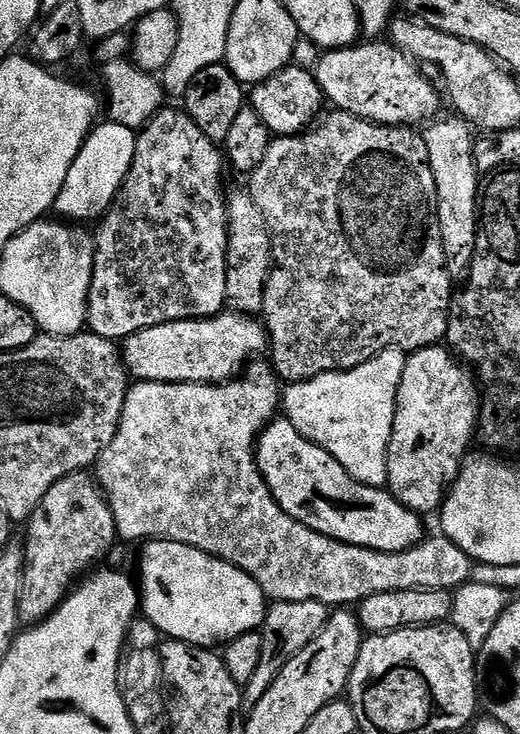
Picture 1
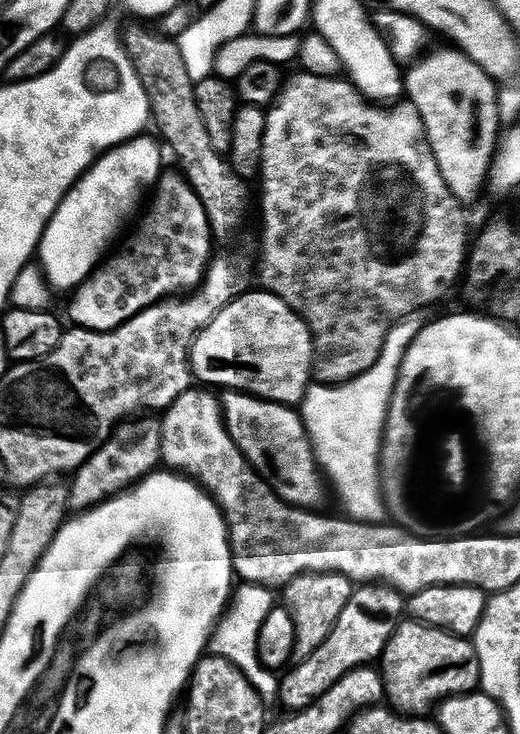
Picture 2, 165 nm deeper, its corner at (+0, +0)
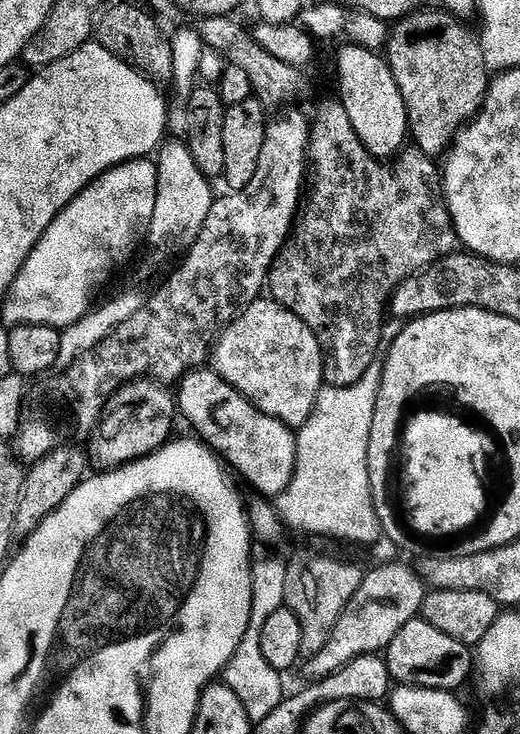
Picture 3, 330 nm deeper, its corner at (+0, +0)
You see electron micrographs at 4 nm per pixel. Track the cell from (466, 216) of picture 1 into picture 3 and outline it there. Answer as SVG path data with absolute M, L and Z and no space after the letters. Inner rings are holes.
M440 6L426 8L405 16L393 27L386 59L408 107L411 135L424 144L436 144L440 136L455 137L484 107L490 61L484 56L479 35L472 33L457 13Z

